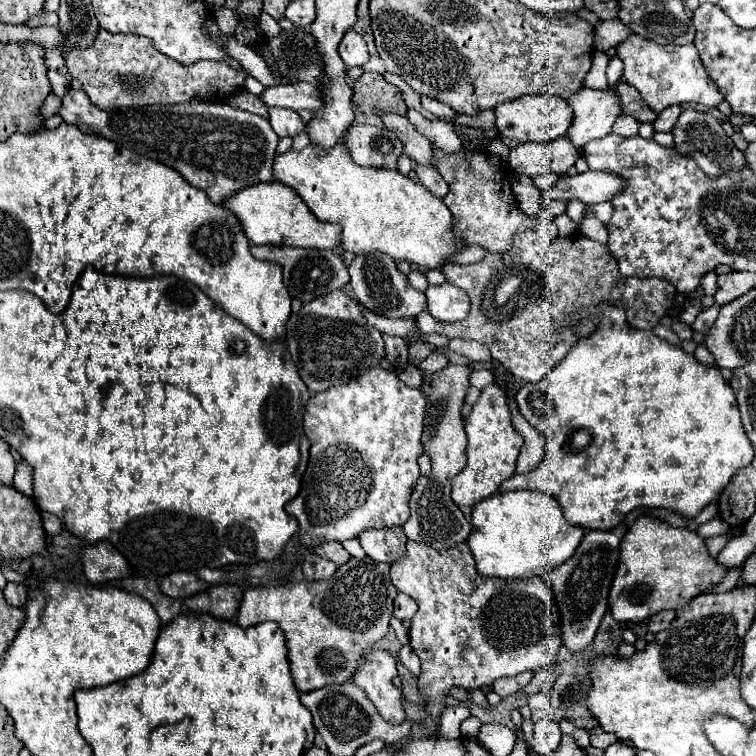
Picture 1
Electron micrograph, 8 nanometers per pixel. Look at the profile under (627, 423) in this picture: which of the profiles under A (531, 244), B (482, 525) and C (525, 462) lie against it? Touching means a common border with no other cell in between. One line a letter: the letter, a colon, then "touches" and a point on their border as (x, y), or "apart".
A: touches (592, 332)
B: touches (552, 497)
C: touches (537, 430)

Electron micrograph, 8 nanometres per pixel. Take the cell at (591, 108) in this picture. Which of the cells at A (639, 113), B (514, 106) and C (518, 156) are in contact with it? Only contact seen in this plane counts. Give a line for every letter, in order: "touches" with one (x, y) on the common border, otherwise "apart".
A: touches (619, 100)
B: touches (572, 115)
C: touches (572, 142)

